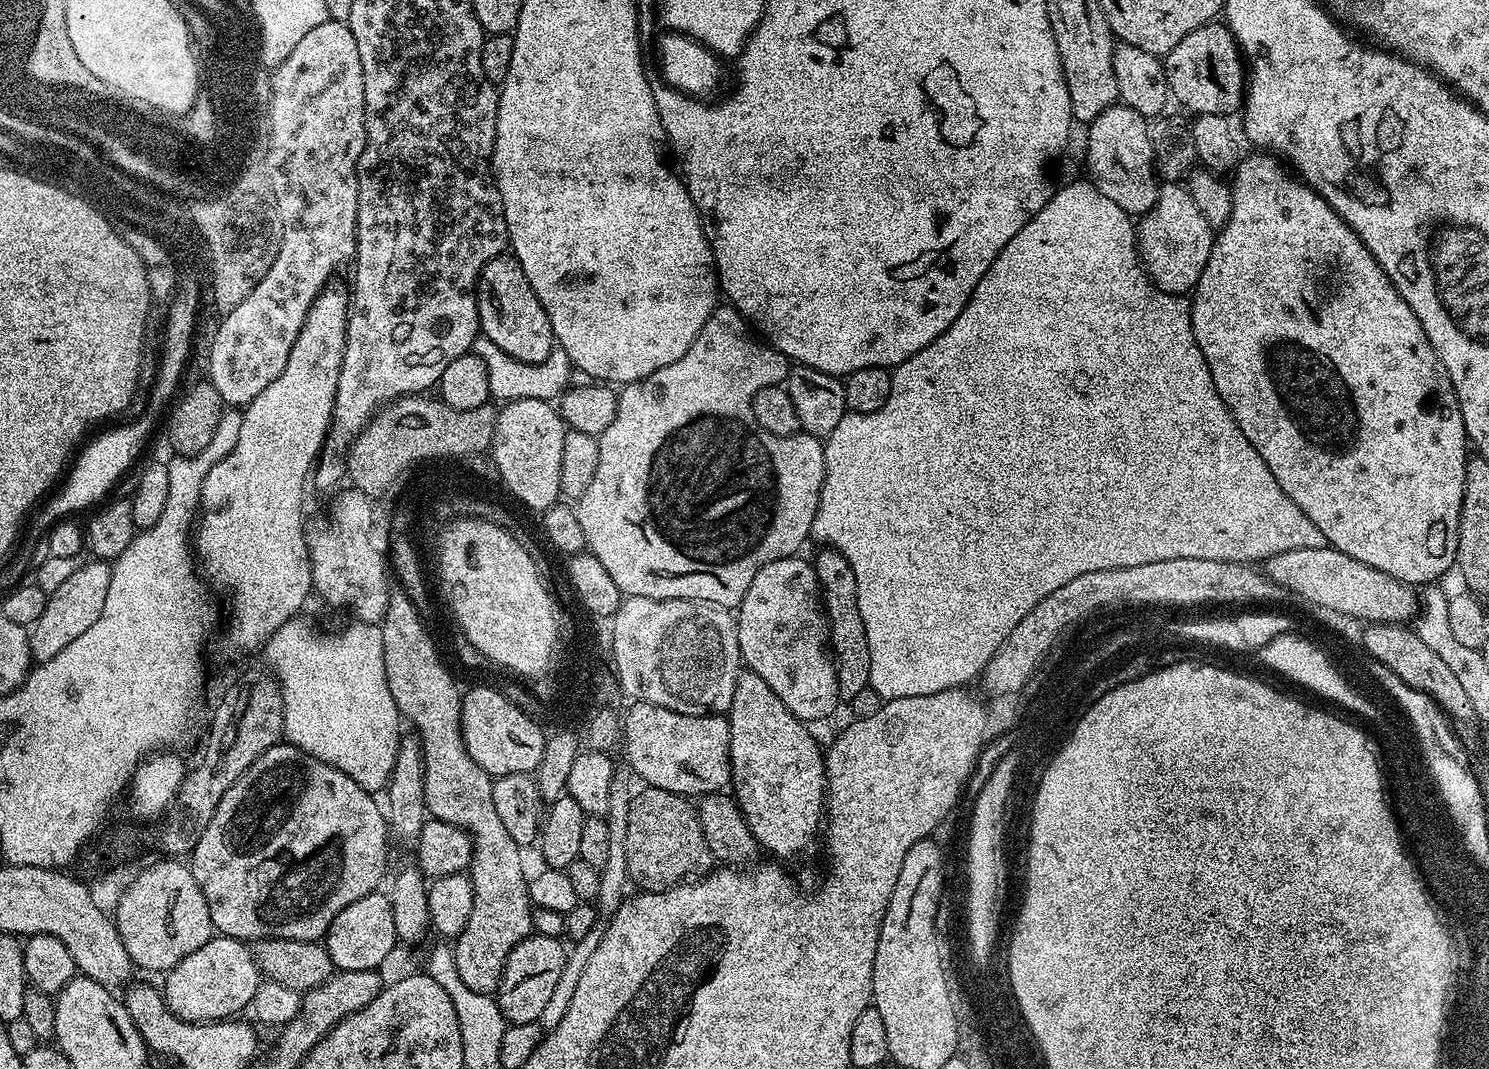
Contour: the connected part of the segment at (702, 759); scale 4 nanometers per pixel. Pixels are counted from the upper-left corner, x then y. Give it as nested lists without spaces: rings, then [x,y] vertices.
[[[637,700],[629,703],[628,713],[622,716],[622,748],[628,751],[627,767],[644,780],[650,788],[676,792],[687,798],[703,798],[729,787],[732,778],[730,762],[730,730],[723,715],[691,716]]]

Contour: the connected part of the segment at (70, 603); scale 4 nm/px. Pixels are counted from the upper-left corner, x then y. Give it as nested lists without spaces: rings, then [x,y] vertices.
[[[95,558],[89,561],[89,564],[88,561],[81,563],[80,568],[74,570],[74,574],[70,574],[70,578],[62,582],[62,586],[58,586],[58,590],[50,593],[46,602],[46,610],[42,610],[36,623],[31,625],[28,641],[32,647],[33,661],[39,662],[54,658],[58,650],[70,646],[74,638],[90,630],[90,626],[94,626],[94,622],[102,618],[102,606],[106,606],[106,594],[110,591],[112,565]]]

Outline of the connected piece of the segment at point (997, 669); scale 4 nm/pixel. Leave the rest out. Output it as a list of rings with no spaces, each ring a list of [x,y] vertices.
[[[1174,558],[1166,562],[1146,562],[1142,566],[1129,568],[1115,568],[1114,570],[1094,570],[1090,574],[1078,574],[1066,586],[1058,586],[1054,594],[1042,598],[1014,630],[1006,638],[1006,642],[994,654],[992,666],[988,669],[988,688],[995,692],[1004,692],[1005,689],[1015,689],[1020,681],[1024,680],[1029,669],[1037,662],[1037,657],[1048,647],[1049,641],[1056,636],[1057,629],[1062,623],[1075,625],[1075,620],[1084,620],[1091,612],[1099,608],[1116,608],[1119,604],[1246,604],[1242,606],[1264,606],[1267,600],[1276,600],[1282,596],[1282,589],[1268,577],[1259,567],[1251,564],[1235,564],[1234,562],[1218,562],[1217,560],[1203,560],[1202,558]]]

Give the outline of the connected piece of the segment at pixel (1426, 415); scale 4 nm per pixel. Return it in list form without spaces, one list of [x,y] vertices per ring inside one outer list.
[[[1263,150],[1255,154],[1257,156],[1245,155],[1234,169],[1230,180],[1230,218],[1215,233],[1206,270],[1202,270],[1202,278],[1198,278],[1190,293],[1194,342],[1198,342],[1198,350],[1202,350],[1206,366],[1210,366],[1214,386],[1222,402],[1226,402],[1232,411],[1242,434],[1246,434],[1250,446],[1262,454],[1262,462],[1266,462],[1270,474],[1278,478],[1278,486],[1282,486],[1298,510],[1302,510],[1302,514],[1306,514],[1306,518],[1310,518],[1310,522],[1322,530],[1325,541],[1342,554],[1350,554],[1350,558],[1358,558],[1358,562],[1366,562],[1366,566],[1374,566],[1374,570],[1382,570],[1390,574],[1390,578],[1398,578],[1402,584],[1431,585],[1439,581],[1436,579],[1448,567],[1456,564],[1460,511],[1466,466],[1470,459],[1470,441],[1464,429],[1462,410],[1458,406],[1454,386],[1434,346],[1426,338],[1422,322],[1418,322],[1414,310],[1406,306],[1406,298],[1398,294],[1356,231],[1275,155]]]

